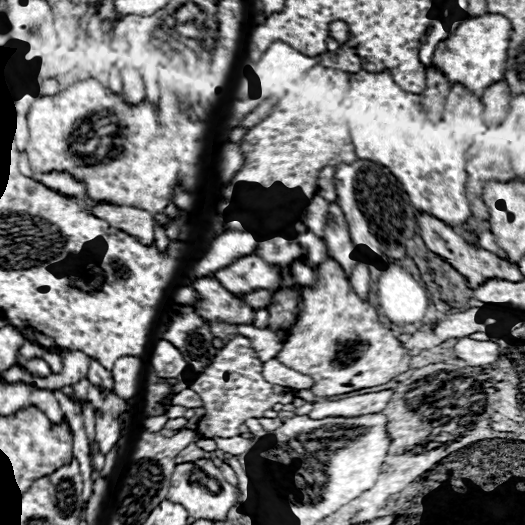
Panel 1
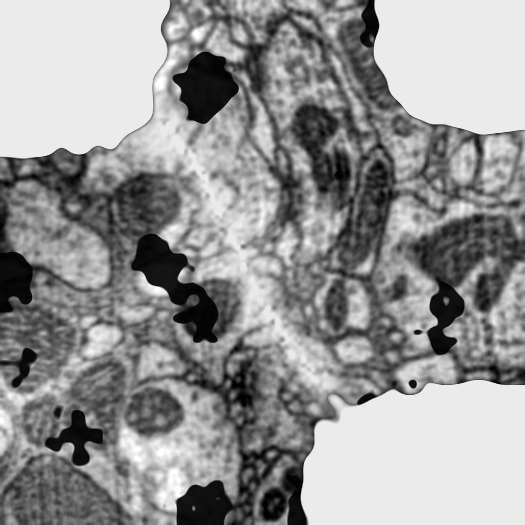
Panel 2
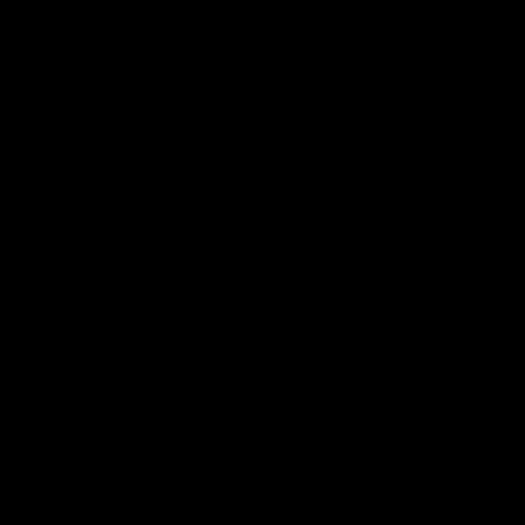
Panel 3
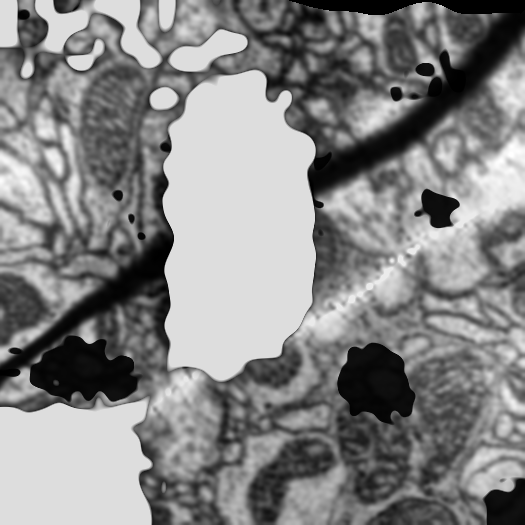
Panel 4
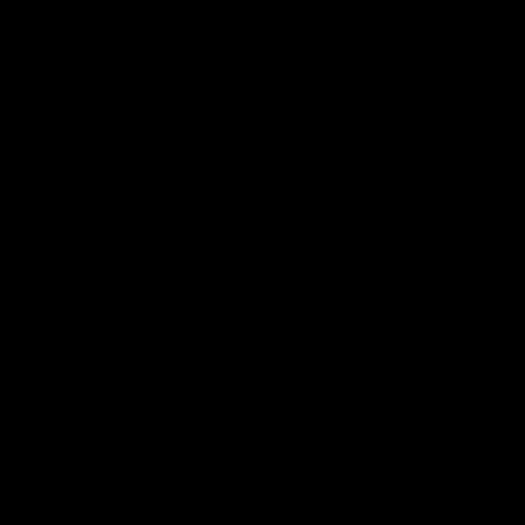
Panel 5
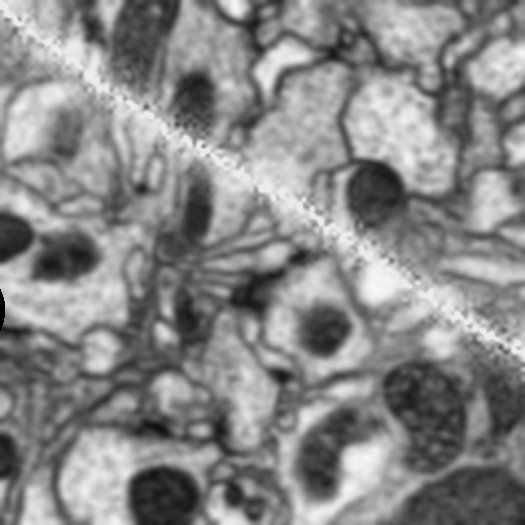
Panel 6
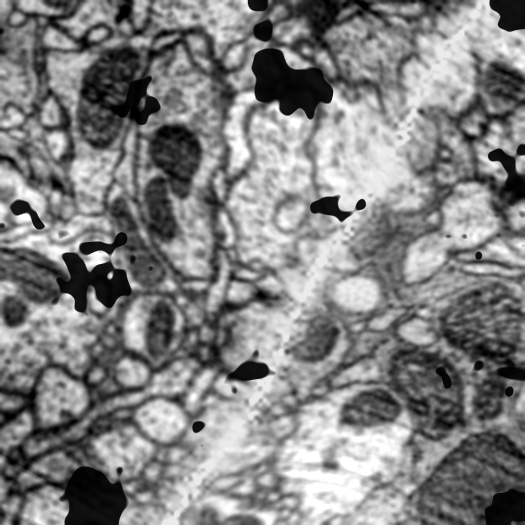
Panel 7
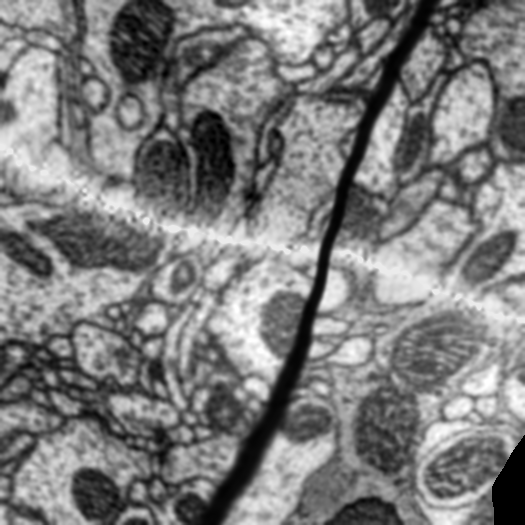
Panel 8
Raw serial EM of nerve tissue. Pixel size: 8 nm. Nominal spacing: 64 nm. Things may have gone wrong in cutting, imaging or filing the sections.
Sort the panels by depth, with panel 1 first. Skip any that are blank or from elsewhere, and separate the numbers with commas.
1, 6, 4, 7, 2, 8

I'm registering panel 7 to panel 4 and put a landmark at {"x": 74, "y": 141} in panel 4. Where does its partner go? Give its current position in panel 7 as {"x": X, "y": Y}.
{"x": 72, "y": 117}

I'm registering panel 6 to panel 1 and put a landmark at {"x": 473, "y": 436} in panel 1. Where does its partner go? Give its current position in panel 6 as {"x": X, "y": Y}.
{"x": 456, "y": 459}

